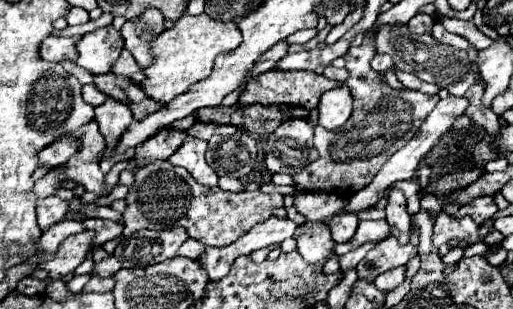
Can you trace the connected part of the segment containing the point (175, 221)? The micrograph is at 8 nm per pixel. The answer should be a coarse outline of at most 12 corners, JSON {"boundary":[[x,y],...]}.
{"boundary":[[169,161],[135,167],[125,237],[183,227],[225,247],[283,195],[203,187]]}

